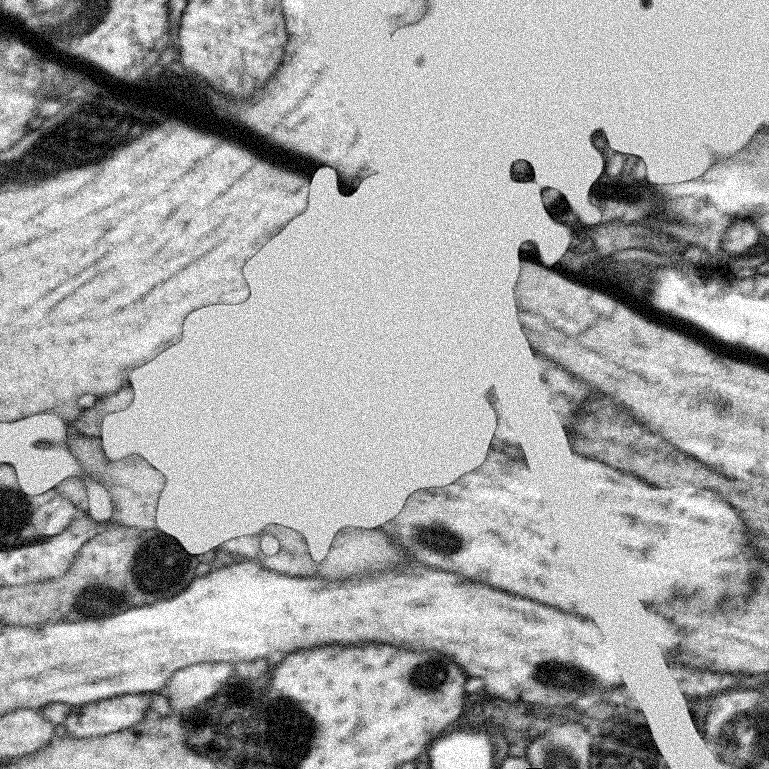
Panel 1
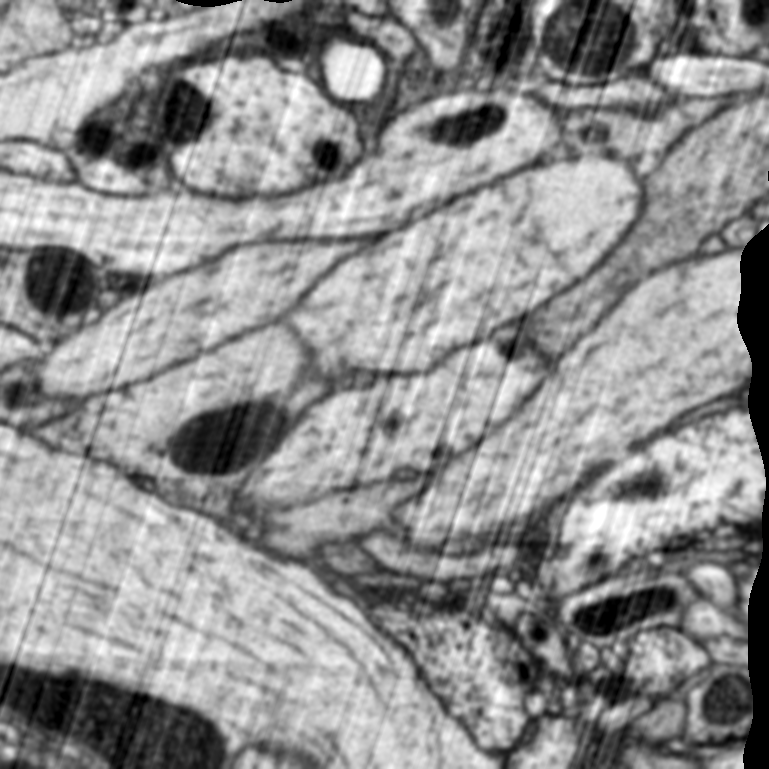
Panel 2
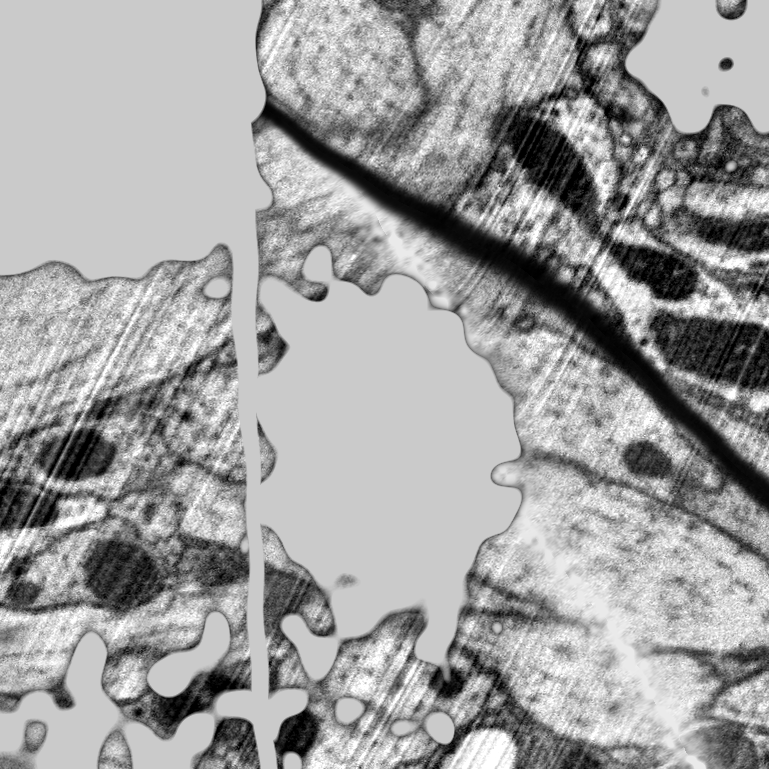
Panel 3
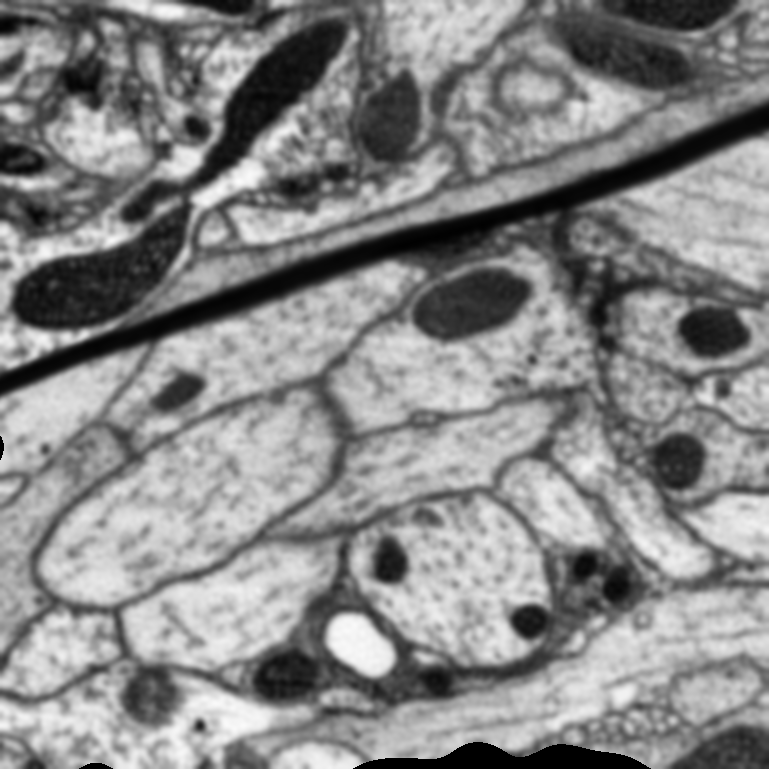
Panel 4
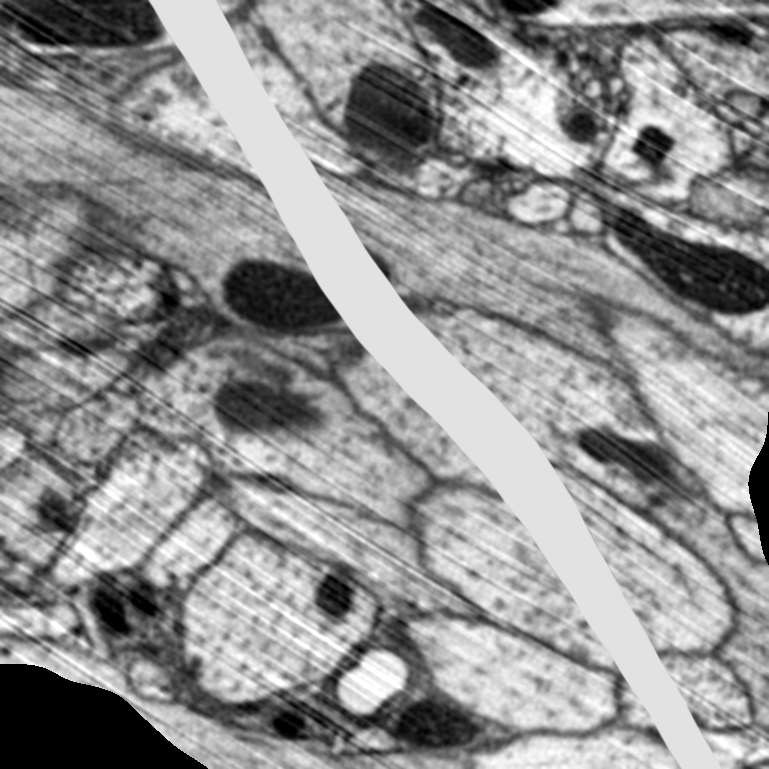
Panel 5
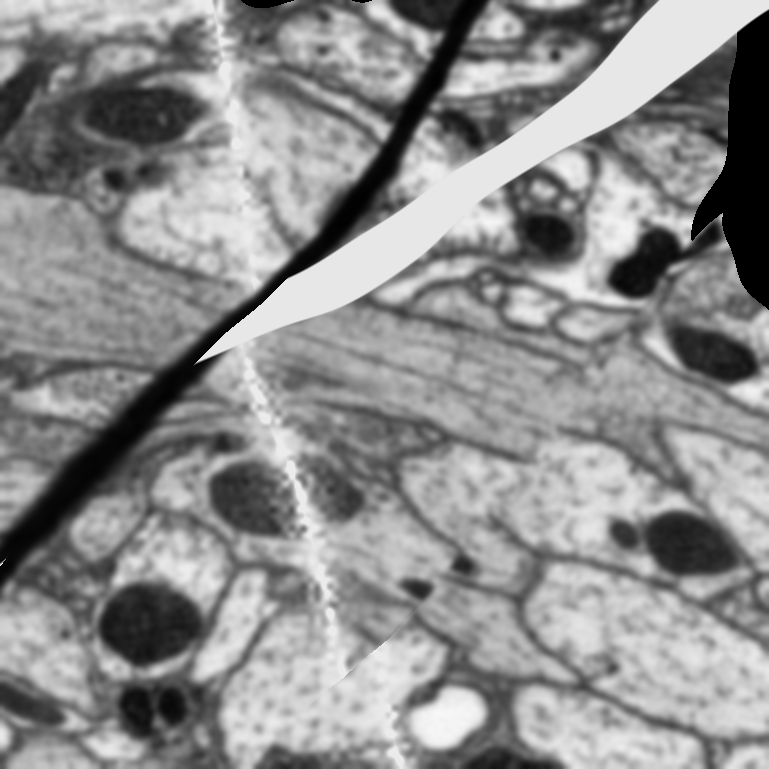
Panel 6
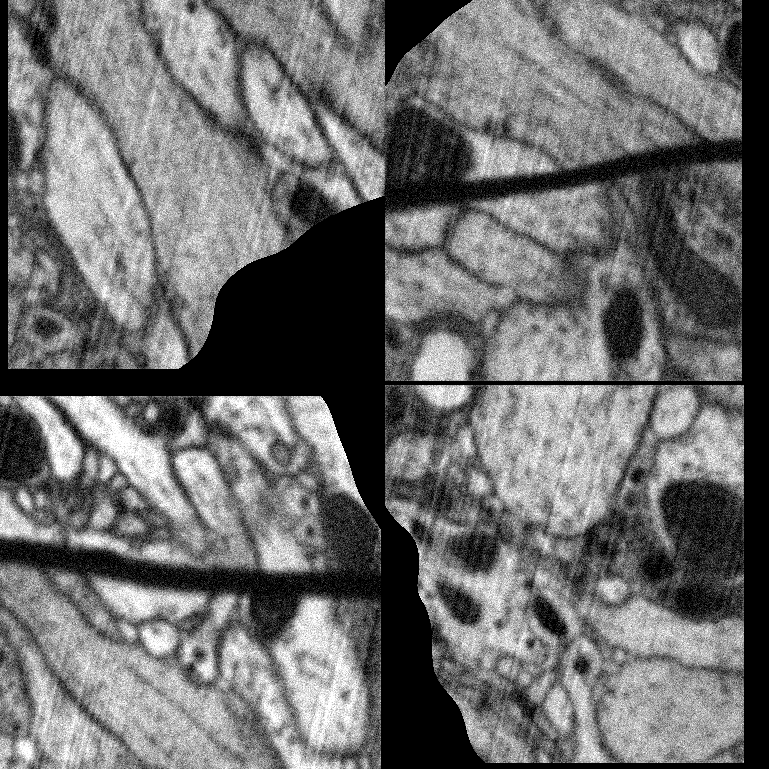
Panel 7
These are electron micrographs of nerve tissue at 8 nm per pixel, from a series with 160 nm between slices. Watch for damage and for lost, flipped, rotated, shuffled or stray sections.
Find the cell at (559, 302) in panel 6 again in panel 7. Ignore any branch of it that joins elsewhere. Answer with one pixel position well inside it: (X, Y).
(694, 40)

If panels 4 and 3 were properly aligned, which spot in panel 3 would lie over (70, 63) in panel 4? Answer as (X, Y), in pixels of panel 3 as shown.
(743, 135)

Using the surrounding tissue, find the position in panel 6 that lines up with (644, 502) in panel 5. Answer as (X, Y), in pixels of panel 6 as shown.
(672, 576)

